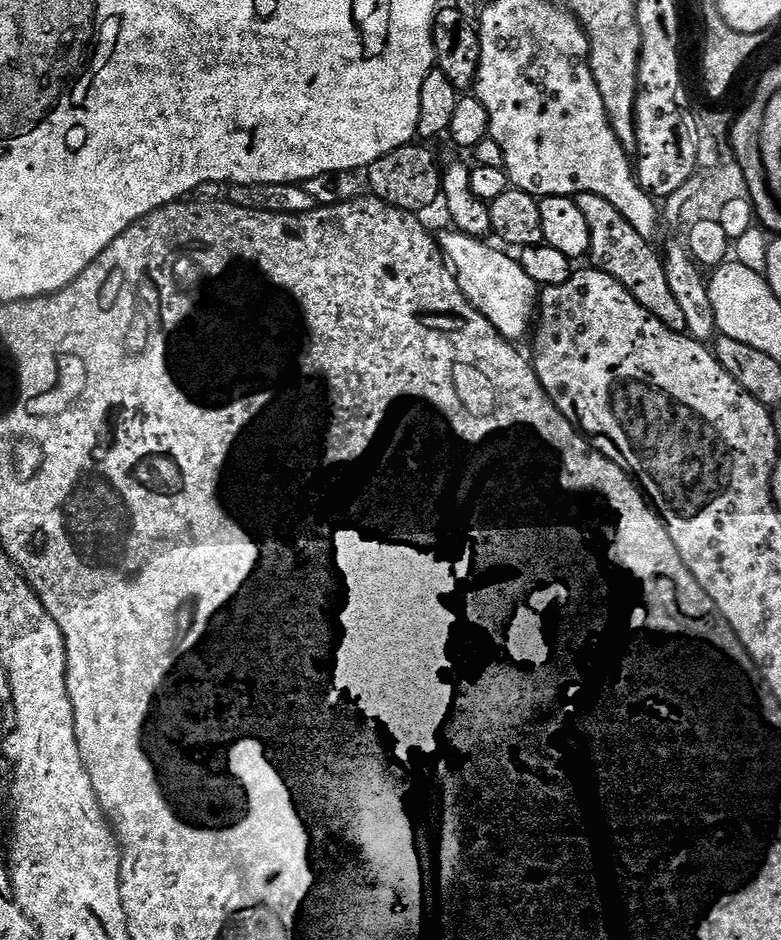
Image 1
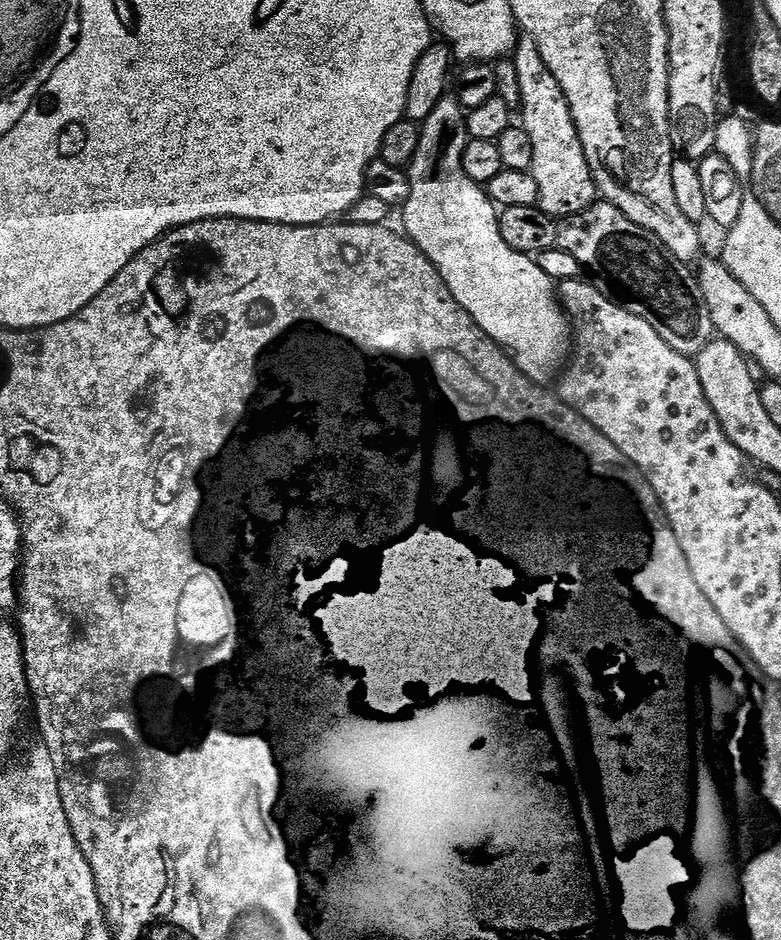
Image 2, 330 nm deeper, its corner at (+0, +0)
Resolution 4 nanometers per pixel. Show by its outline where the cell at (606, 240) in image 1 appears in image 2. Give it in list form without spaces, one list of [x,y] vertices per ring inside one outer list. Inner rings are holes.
[[[597,202],[561,223],[559,229],[556,247],[566,250],[566,254],[574,254],[603,296],[609,296],[618,306],[630,310],[630,314],[638,314],[638,318],[650,322],[674,350],[695,358],[714,339],[710,310],[697,273],[674,258],[650,230],[642,230],[642,226],[630,222],[618,206]]]

